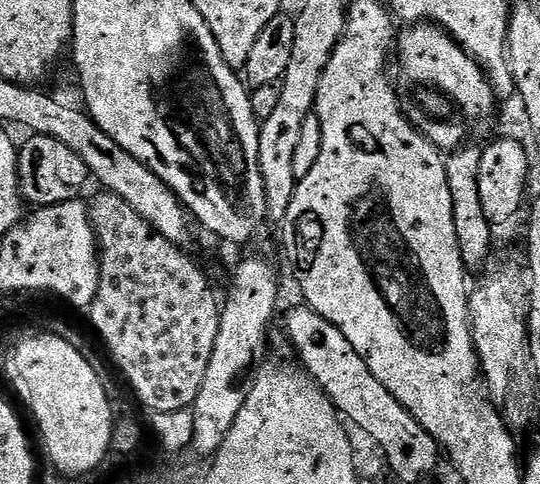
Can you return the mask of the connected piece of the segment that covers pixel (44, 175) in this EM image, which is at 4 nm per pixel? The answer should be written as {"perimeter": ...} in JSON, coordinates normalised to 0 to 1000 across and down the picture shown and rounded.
{"perimeter":[[[57,279],[54,287],[48,300],[39,300],[33,316],[33,382],[43,415],[50,424],[63,421],[65,432],[74,432],[146,411],[159,378],[169,378],[170,372],[156,326],[141,318],[141,310],[119,302],[119,293],[104,293],[104,285]]]}

